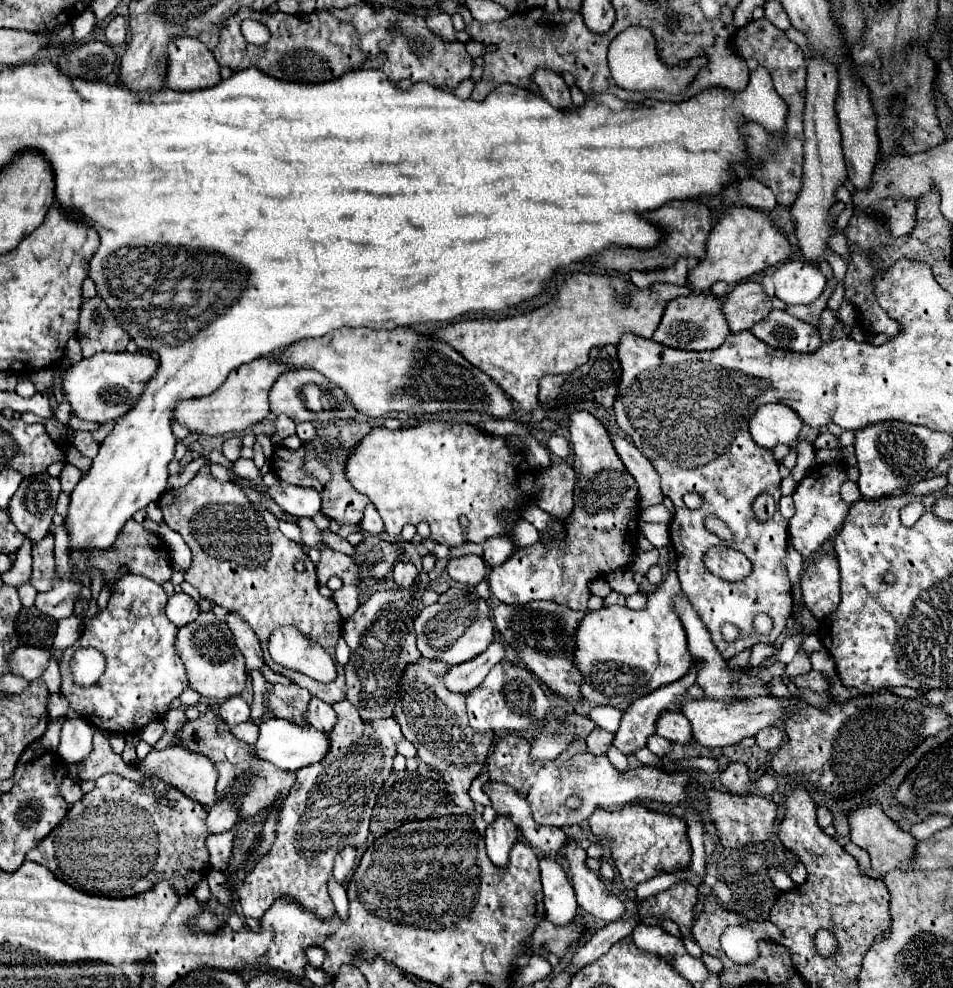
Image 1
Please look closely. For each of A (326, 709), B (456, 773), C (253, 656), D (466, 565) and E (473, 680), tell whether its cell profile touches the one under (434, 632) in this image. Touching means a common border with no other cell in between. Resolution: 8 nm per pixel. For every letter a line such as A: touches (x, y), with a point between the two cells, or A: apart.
A: apart
B: touches (437, 660)
C: apart
D: touches (463, 585)
E: touches (473, 657)

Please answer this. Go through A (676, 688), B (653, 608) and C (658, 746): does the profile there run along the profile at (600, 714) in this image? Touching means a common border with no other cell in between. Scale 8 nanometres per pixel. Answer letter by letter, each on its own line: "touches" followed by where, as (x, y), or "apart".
A: touches (619, 723)
B: touches (609, 705)
C: apart

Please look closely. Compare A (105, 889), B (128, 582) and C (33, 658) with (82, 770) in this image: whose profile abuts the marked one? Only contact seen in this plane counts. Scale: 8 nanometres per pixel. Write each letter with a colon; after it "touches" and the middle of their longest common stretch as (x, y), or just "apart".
A: touches (124, 777)
B: touches (103, 730)
C: apart

